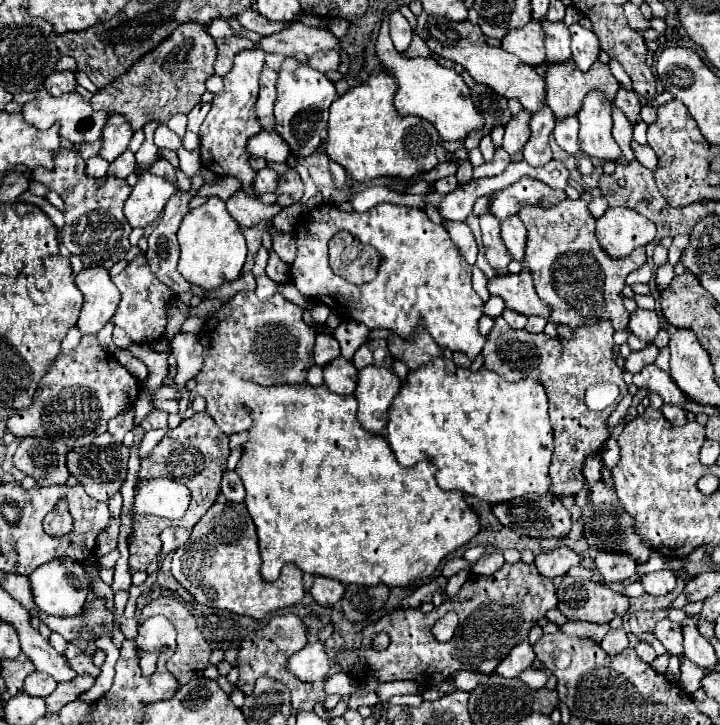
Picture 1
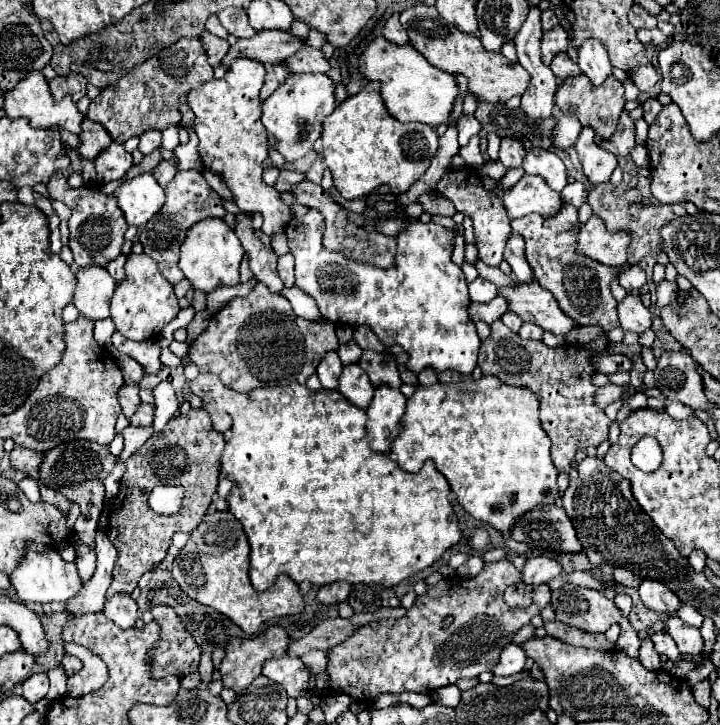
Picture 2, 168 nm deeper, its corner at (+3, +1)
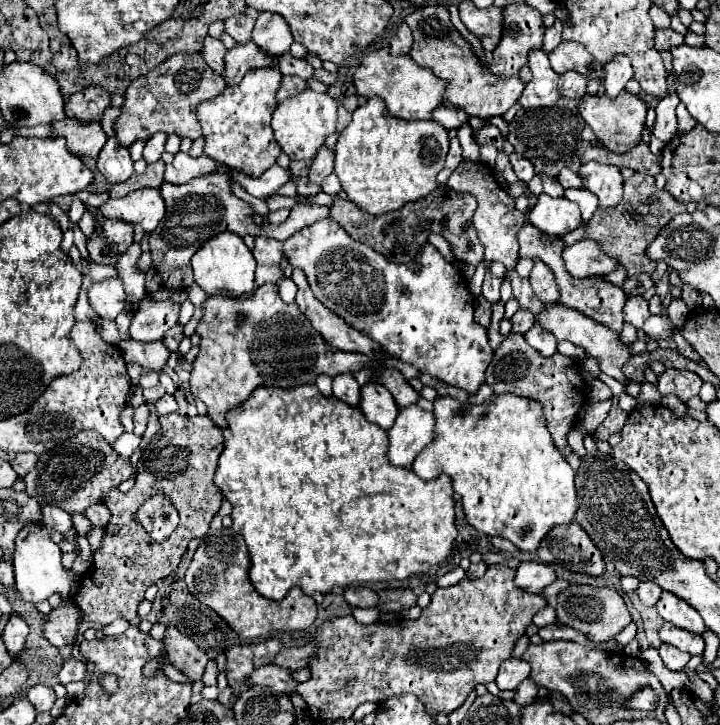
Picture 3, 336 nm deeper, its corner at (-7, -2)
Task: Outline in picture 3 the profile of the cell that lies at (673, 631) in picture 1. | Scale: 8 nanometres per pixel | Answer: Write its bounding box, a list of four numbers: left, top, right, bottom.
[659,643,689,671]

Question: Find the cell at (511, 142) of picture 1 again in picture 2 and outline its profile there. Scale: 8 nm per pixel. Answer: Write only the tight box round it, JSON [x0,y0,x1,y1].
[499,138,525,168]

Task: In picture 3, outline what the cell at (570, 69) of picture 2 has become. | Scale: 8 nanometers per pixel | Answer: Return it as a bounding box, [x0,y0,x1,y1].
[559,71,587,99]

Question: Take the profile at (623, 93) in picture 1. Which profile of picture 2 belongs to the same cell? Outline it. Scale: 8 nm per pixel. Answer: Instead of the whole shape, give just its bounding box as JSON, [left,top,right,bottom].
[601,112,635,156]

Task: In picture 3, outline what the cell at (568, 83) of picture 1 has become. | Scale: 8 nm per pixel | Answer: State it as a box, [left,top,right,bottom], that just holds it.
[577,91,647,153]

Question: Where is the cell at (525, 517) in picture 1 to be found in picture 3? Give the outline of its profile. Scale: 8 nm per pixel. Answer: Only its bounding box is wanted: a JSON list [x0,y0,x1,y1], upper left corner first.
[537,523,605,575]

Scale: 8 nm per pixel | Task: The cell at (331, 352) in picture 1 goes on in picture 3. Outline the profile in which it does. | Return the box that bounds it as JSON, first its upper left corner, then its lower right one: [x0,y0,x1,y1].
[333,373,359,405]

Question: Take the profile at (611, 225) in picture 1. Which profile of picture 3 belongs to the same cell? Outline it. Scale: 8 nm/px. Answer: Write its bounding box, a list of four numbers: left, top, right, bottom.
[563,239,619,277]

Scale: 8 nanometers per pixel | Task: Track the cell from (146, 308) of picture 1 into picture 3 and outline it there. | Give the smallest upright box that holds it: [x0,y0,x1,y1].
[129,293,179,341]

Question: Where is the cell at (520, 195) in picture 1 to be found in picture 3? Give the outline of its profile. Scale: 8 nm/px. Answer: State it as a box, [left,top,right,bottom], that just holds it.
[527,193,581,235]

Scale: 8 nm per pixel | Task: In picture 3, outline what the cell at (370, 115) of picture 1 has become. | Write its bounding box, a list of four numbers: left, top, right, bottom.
[335,97,449,215]

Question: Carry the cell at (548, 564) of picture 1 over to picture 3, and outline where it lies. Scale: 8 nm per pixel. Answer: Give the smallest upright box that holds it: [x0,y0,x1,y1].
[515,561,557,593]

